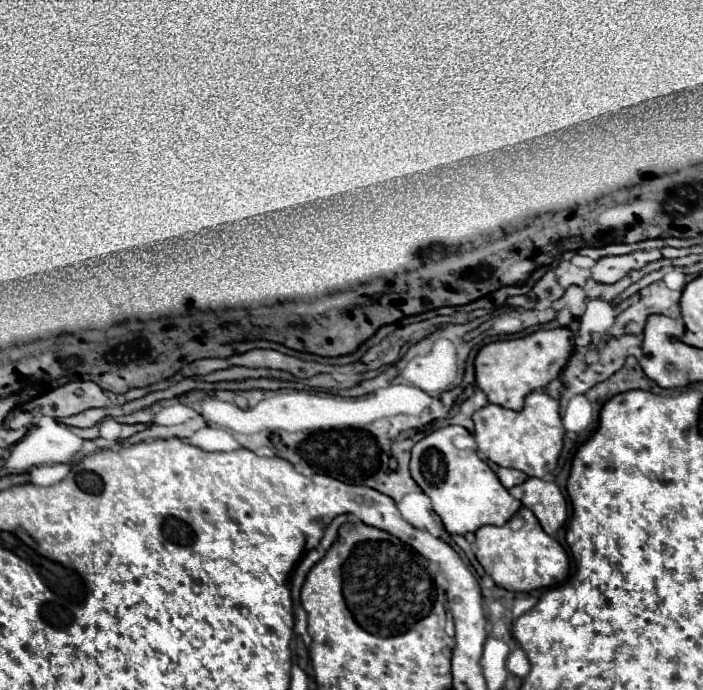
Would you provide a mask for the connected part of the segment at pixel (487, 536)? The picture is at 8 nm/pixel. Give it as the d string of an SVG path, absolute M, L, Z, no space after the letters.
M519 508L505 526L481 526L475 532L475 558L497 586L511 592L531 592L537 588L559 586L569 572L569 558L563 546L543 532L529 508Z

